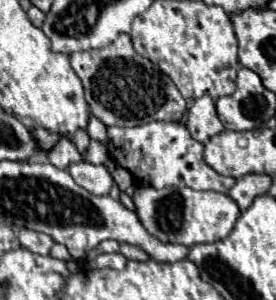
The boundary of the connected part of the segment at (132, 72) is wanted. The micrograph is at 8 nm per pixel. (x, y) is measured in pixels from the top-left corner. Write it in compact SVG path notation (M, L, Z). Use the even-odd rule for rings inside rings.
M121 34L107 48L71 54L71 66L83 82L85 100L91 106L91 114L105 126L137 126L153 120L179 122L183 118L185 98L169 82L169 78L159 74L149 60L141 58L133 50L129 34ZM131 82L135 82L133 88Z

